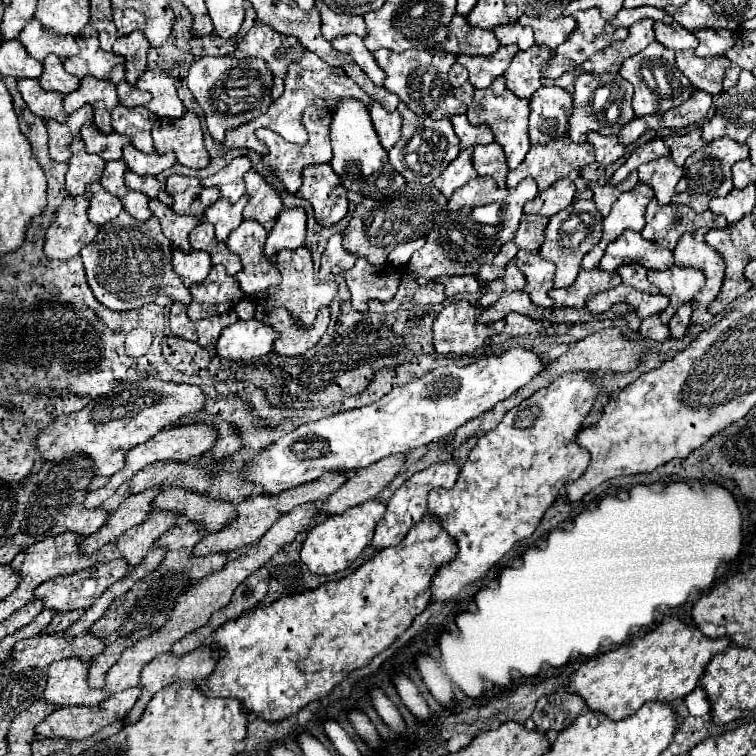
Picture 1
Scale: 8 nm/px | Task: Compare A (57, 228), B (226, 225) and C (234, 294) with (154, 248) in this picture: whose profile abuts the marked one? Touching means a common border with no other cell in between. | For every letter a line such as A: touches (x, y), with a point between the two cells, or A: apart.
A: touches (90, 242)
B: apart
C: touches (190, 296)

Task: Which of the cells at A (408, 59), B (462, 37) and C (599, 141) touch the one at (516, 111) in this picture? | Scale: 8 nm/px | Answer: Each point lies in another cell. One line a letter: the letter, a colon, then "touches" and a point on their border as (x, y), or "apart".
A: touches (471, 101)
B: apart
C: apart

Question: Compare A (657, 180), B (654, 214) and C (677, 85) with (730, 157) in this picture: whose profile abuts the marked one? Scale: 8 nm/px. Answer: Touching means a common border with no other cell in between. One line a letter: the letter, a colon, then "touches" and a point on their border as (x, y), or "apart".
A: touches (676, 184)
B: touches (689, 206)
C: apart

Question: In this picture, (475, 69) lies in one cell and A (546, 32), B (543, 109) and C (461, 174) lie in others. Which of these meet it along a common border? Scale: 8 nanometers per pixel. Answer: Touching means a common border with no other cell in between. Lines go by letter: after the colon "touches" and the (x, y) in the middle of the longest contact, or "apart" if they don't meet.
A: apart
B: apart
C: apart

